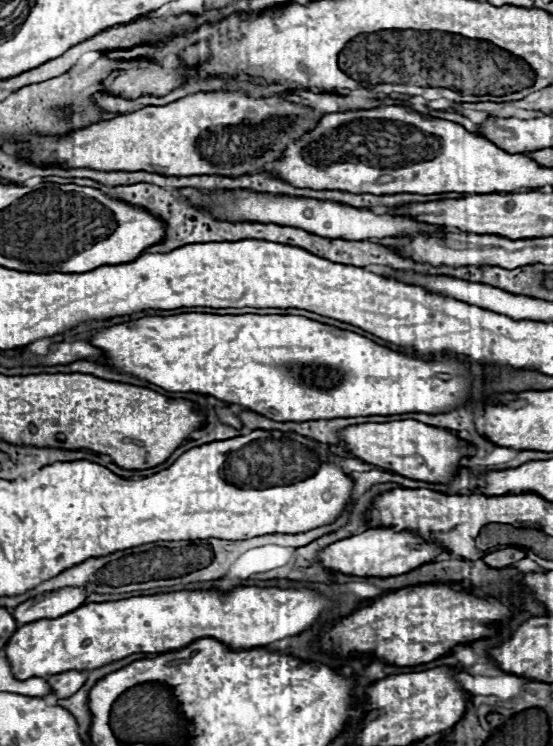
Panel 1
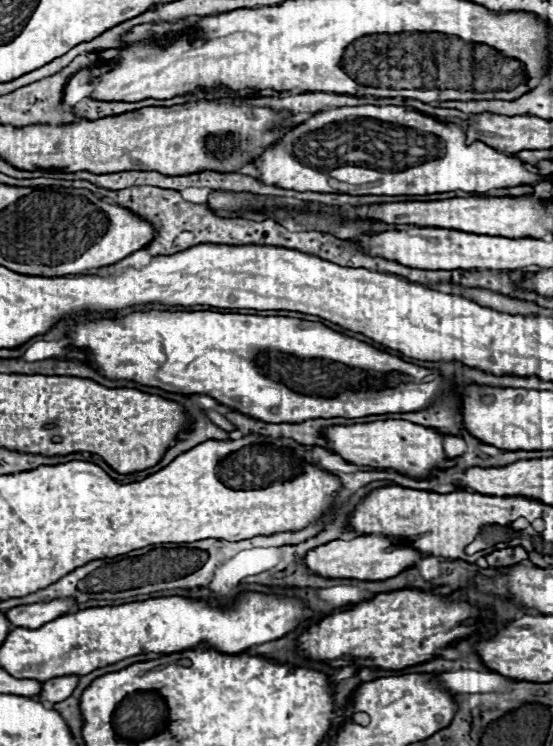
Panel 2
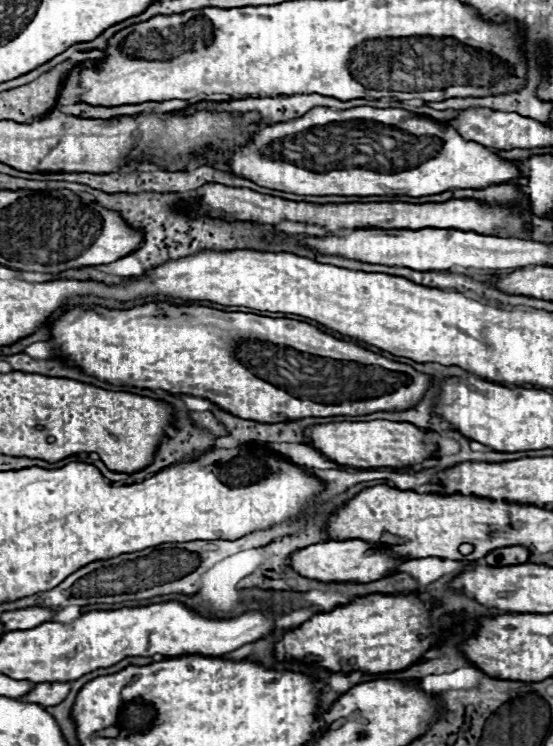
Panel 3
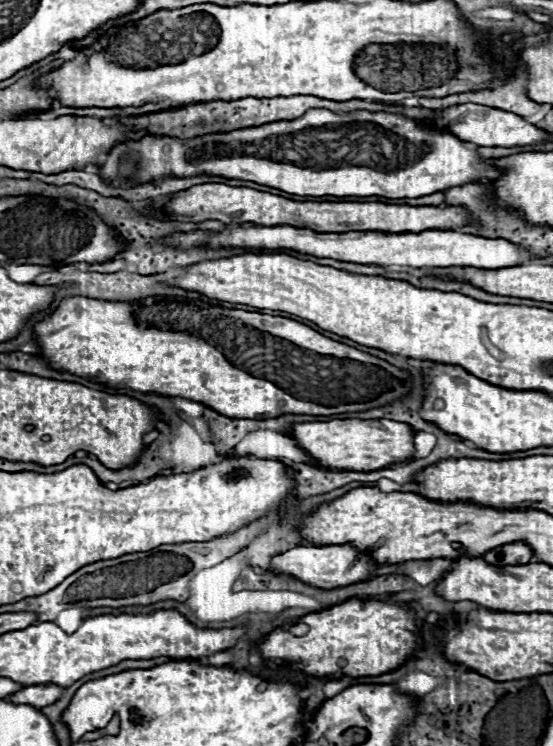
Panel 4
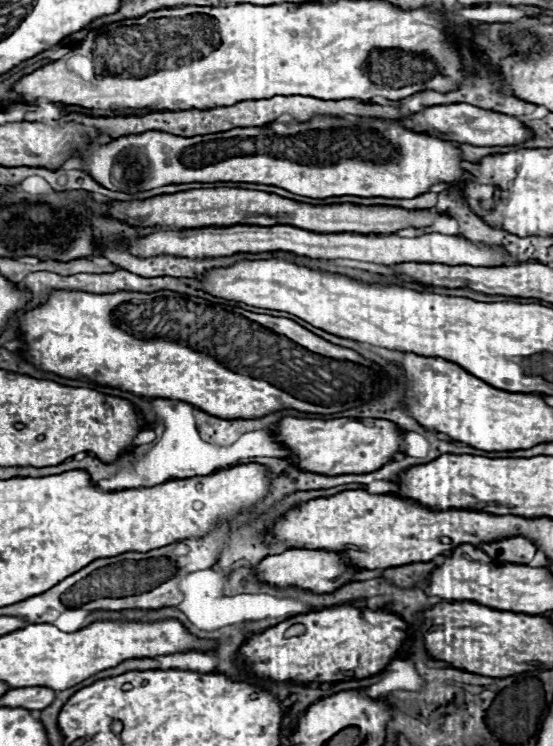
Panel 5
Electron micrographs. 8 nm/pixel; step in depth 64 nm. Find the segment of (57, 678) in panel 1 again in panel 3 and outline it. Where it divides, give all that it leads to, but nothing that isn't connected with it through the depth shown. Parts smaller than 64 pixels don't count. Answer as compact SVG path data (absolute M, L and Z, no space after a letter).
M40 682L34 686L32 692L28 692L22 698L26 698L26 702L42 702L42 706L56 706L68 696L68 692L70 692L70 682Z

